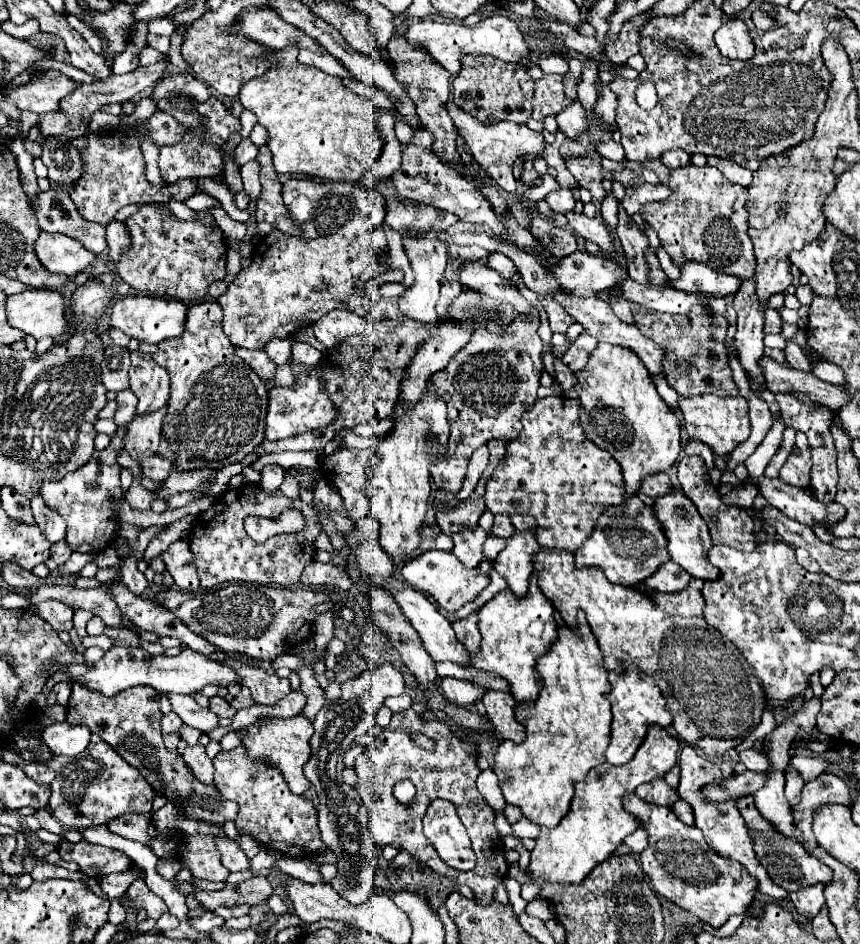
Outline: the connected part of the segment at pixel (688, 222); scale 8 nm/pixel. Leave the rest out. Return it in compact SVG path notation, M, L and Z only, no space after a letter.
M659 159L645 161L643 165L659 177L661 185L671 189L665 201L643 205L641 215L645 223L655 229L661 247L669 253L673 263L683 267L687 259L695 259L713 271L751 279L755 273L755 255L747 235L747 189L727 181L711 165L695 167L691 163L687 167L669 169Z

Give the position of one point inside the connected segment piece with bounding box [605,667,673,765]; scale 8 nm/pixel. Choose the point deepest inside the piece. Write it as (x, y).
(636, 701)

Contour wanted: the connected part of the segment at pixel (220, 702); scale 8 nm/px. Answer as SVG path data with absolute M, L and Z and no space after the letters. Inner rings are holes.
M219 695L211 697L209 711L213 711L217 717L233 717L233 715L235 715L235 709L227 703L227 699L223 699L223 697L219 697Z

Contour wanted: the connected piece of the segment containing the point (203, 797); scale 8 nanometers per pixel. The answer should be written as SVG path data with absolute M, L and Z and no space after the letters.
M75 683L71 699L67 703L67 723L87 725L91 733L103 737L103 741L109 743L127 763L141 771L141 775L153 789L163 791L167 799L175 805L181 805L187 815L211 823L233 821L237 815L237 803L223 801L213 785L199 783L187 769L185 761L175 751L165 749L159 721L159 693L153 687L129 687L115 697L105 697L95 691L87 691L83 685Z

